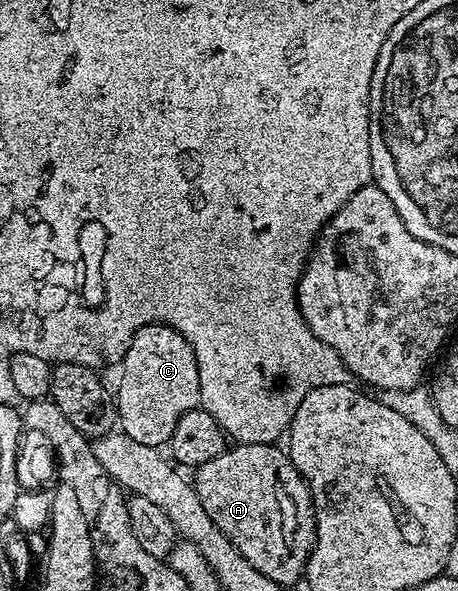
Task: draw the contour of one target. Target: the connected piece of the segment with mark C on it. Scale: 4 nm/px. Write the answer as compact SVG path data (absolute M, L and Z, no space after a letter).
M148 324L140 328L129 343L119 371L121 381L117 384L117 392L115 388L115 411L120 431L147 446L168 445L179 418L201 403L194 345L171 326Z

